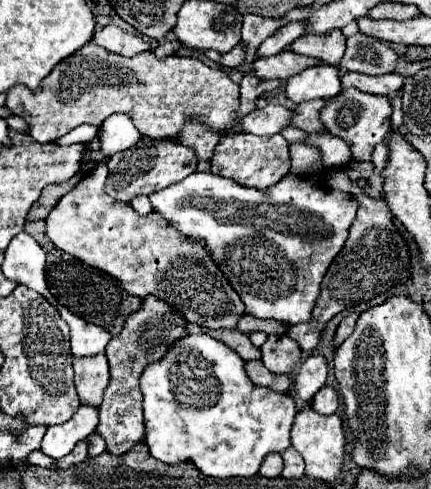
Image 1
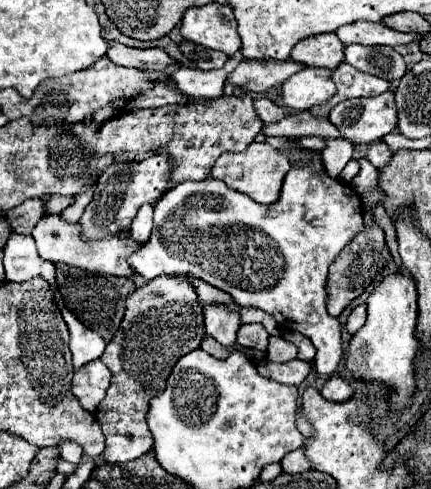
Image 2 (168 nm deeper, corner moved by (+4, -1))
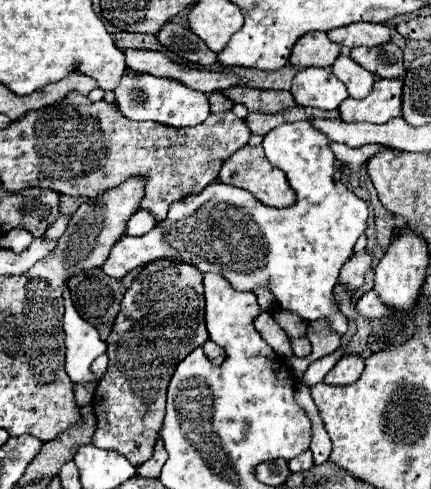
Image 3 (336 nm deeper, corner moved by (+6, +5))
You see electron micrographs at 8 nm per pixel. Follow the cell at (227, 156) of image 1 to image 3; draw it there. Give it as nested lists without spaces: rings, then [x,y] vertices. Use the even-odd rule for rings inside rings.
[[[243,146],[241,150],[237,150],[221,168],[219,172],[219,180],[237,188],[243,188],[247,192],[251,192],[257,200],[261,200],[265,206],[273,206],[273,208],[287,208],[289,204],[295,204],[295,192],[293,188],[287,184],[285,174],[271,166],[271,162],[267,160],[265,152],[261,146]]]

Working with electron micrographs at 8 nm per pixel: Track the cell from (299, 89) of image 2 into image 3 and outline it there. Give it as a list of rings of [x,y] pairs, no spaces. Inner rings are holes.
[[[303,68],[293,78],[291,94],[299,106],[335,110],[349,94],[331,68]]]

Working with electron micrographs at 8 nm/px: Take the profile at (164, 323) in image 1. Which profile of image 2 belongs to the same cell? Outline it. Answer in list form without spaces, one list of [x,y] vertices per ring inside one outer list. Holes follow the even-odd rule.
[[[159,276],[137,288],[127,298],[123,322],[101,356],[101,360],[113,372],[107,396],[95,412],[95,418],[105,434],[105,462],[129,462],[151,450],[151,432],[145,422],[147,402],[151,394],[163,390],[171,366],[175,366],[183,354],[199,348],[203,336],[203,308],[199,308],[189,282],[175,276]],[[131,366],[137,366],[137,378],[133,376]]]

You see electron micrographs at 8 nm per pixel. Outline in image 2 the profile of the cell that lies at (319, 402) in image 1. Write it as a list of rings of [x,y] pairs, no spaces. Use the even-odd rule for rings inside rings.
[[[339,376],[329,378],[321,388],[321,396],[329,402],[347,402],[351,398],[351,394],[353,394],[351,384]]]

